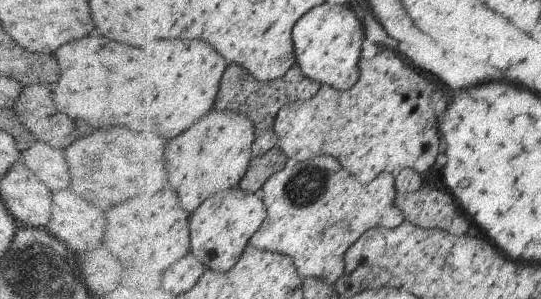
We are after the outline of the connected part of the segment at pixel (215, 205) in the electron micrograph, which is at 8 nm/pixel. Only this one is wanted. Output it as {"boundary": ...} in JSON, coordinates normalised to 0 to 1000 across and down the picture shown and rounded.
{"boundary":[[[444,622],[429,629],[425,635],[397,649],[390,656],[381,676],[372,686],[362,709],[357,709],[353,719],[353,786],[355,786],[355,843],[370,866],[377,883],[381,883],[384,900],[396,900],[407,910],[427,906],[434,890],[440,890],[440,876],[447,870],[447,860],[453,853],[455,833],[460,826],[464,803],[482,773],[484,756],[497,732],[497,686],[490,679],[490,666],[484,645],[464,645],[457,635],[447,632]]]}

